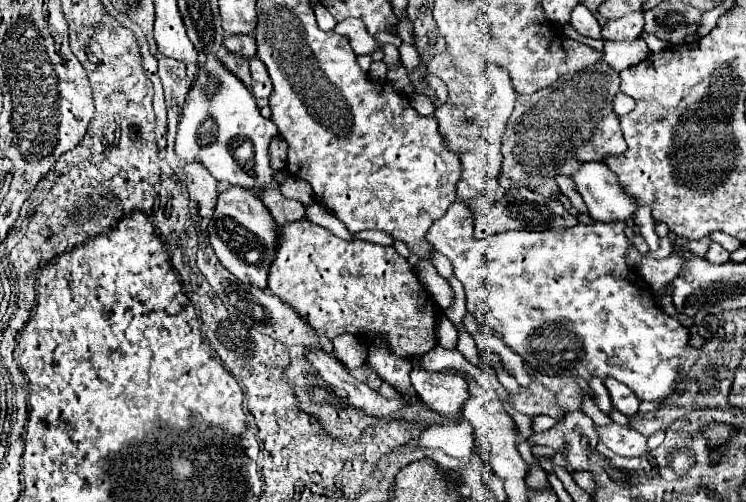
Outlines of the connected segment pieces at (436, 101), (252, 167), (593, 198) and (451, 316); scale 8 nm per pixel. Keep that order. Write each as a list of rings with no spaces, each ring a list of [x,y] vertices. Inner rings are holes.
[[[428,75],[426,77],[426,83],[428,86],[433,88],[436,93],[435,98],[432,99],[433,105],[439,106],[440,104],[446,103],[448,98],[448,91],[444,82],[442,82],[442,80],[440,80],[440,78],[437,76]]]
[[[208,54],[180,114],[176,154],[186,162],[202,162],[216,180],[226,180],[242,188],[264,188],[270,186],[274,174],[266,148],[276,134],[276,126],[260,114],[248,88],[218,58]]]
[[[586,162],[582,164],[574,180],[590,210],[590,216],[596,222],[626,220],[634,214],[636,206],[622,192],[616,174],[606,164]]]
[[[453,274],[447,280],[454,292],[454,304],[444,313],[456,329],[462,329],[464,328],[462,320],[467,313],[465,291],[462,283]]]

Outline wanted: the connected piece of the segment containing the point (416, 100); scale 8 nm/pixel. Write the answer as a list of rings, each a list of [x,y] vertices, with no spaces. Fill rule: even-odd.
[[[414,94],[414,96],[410,98],[410,104],[412,104],[412,108],[414,108],[418,114],[422,114],[422,116],[432,116],[434,106],[430,104],[430,100],[428,100],[426,96],[422,96],[422,94]]]

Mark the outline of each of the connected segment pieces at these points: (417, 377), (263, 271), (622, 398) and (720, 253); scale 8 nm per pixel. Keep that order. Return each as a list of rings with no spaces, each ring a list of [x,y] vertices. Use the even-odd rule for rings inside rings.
[[[420,358],[412,360],[412,386],[416,396],[444,418],[458,420],[464,402],[468,400],[468,384],[460,374],[426,372],[420,368]]]
[[[228,188],[218,194],[214,220],[208,224],[208,234],[212,248],[226,270],[242,282],[254,284],[262,290],[266,288],[268,268],[276,246],[276,222],[254,194],[244,194],[242,188]]]
[[[612,376],[604,378],[604,386],[608,388],[612,404],[614,404],[616,410],[638,410],[640,398],[628,386],[624,386],[622,382],[618,382]]]
[[[712,242],[712,244],[710,244],[710,248],[708,248],[708,252],[706,252],[706,258],[708,258],[708,262],[714,262],[714,264],[724,264],[724,262],[728,262],[730,254],[728,254],[728,252],[726,252],[720,244]]]

